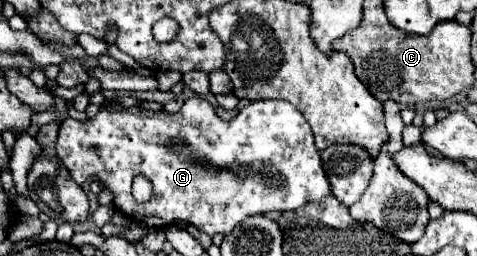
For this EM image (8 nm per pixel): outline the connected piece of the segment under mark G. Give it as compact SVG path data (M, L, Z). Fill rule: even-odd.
M199 96L185 100L183 108L175 114L165 110L155 112L139 106L123 108L119 104L103 104L93 120L82 123L68 117L59 125L57 154L69 168L75 182L82 185L91 176L99 176L105 188L115 194L115 206L129 218L143 222L149 228L161 228L183 220L207 232L209 236L217 232L227 236L251 214L297 210L309 202L319 202L331 196L331 184L323 170L313 130L301 112L285 100L253 102L231 120L219 118L215 106ZM137 174L143 174L153 182L153 196L147 204L139 204L131 194L131 180Z

